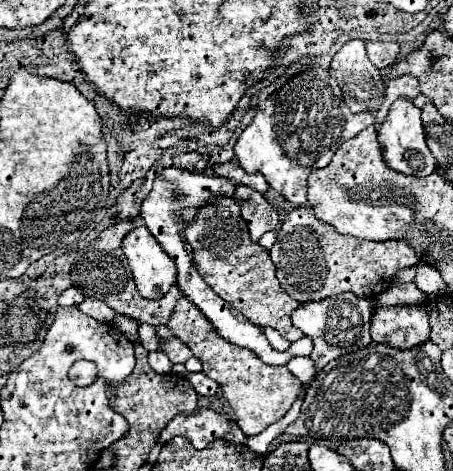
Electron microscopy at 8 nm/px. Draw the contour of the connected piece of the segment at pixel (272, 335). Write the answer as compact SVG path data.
M263 328L263 334L267 336L267 340L269 340L269 344L275 348L275 350L279 350L279 352L285 352L291 344L285 340L285 338L281 338L281 334L277 334L273 328Z

